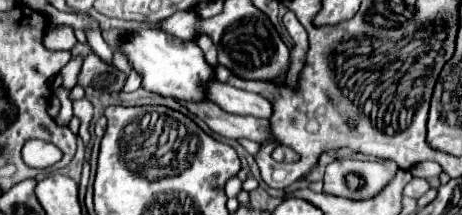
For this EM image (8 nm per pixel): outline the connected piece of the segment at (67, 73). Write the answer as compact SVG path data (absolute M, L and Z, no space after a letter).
M74 56L74 58L60 70L62 86L64 86L64 88L74 88L74 86L76 86L76 78L78 78L80 66L82 66L82 56Z

